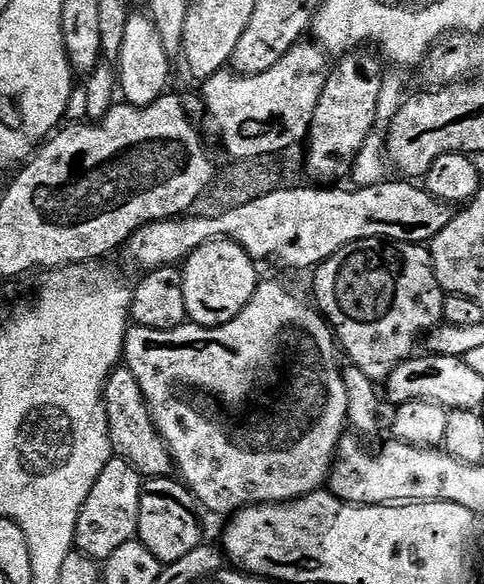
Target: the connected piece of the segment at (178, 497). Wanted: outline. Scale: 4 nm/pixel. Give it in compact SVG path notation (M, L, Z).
M150 478L142 485L137 539L163 566L192 554L204 542L200 505L194 493L178 478Z

